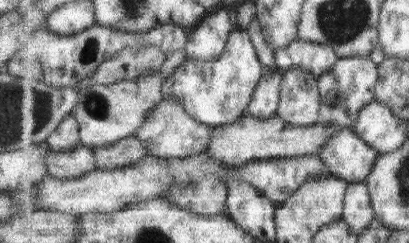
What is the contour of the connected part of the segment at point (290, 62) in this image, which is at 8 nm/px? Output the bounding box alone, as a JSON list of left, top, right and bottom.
[277,38,341,78]

